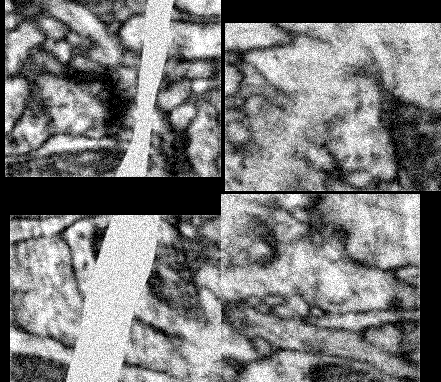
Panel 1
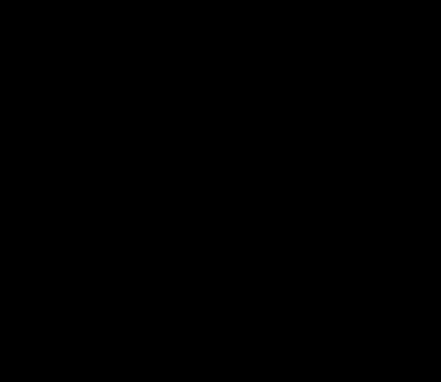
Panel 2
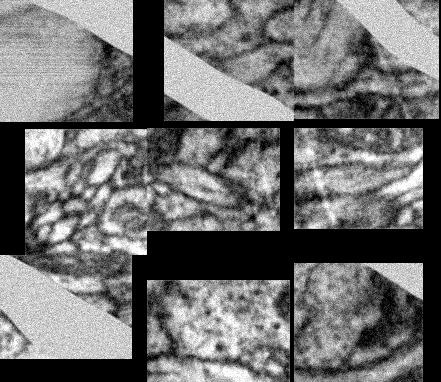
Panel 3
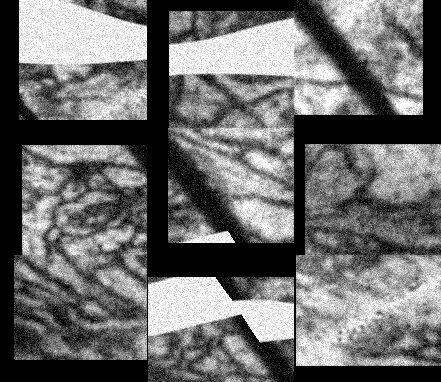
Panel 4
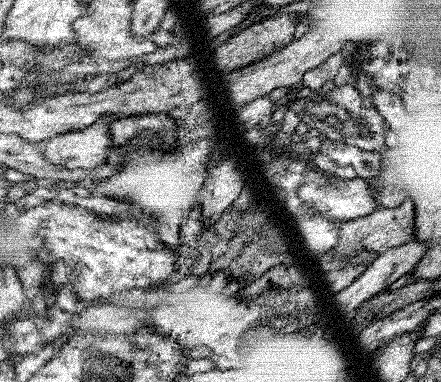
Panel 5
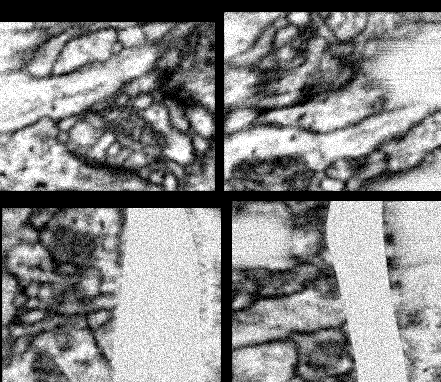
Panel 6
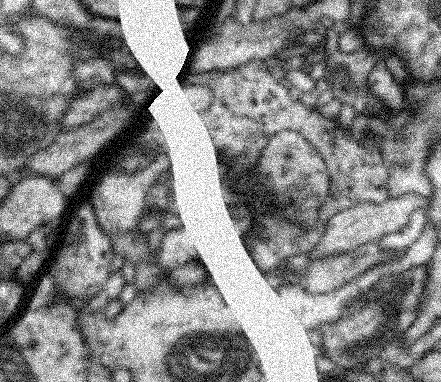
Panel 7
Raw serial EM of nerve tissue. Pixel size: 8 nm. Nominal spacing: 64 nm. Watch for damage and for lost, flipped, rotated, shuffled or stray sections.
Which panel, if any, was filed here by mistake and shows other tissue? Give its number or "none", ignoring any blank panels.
none

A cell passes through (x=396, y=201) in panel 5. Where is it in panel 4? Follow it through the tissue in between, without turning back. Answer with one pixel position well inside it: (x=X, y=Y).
(x=204, y=26)

